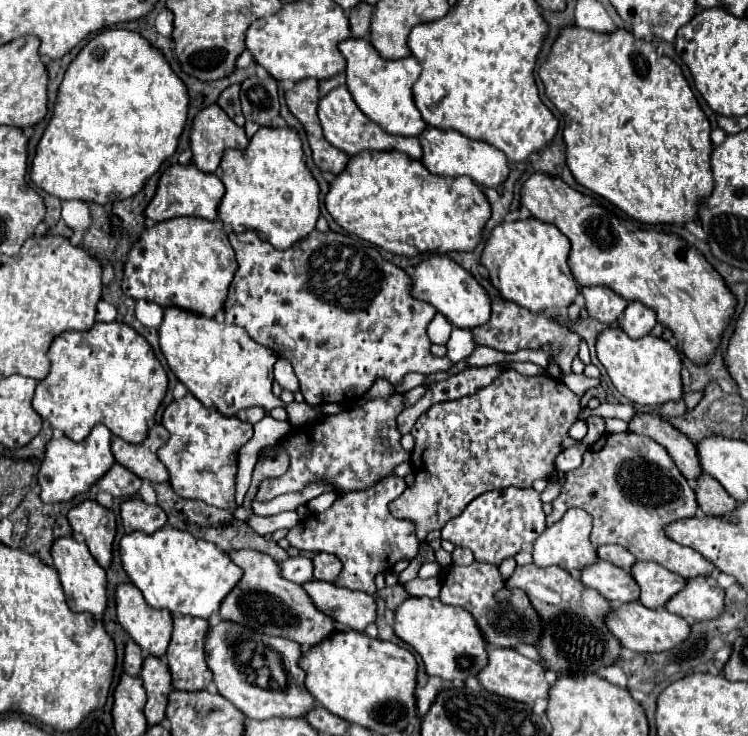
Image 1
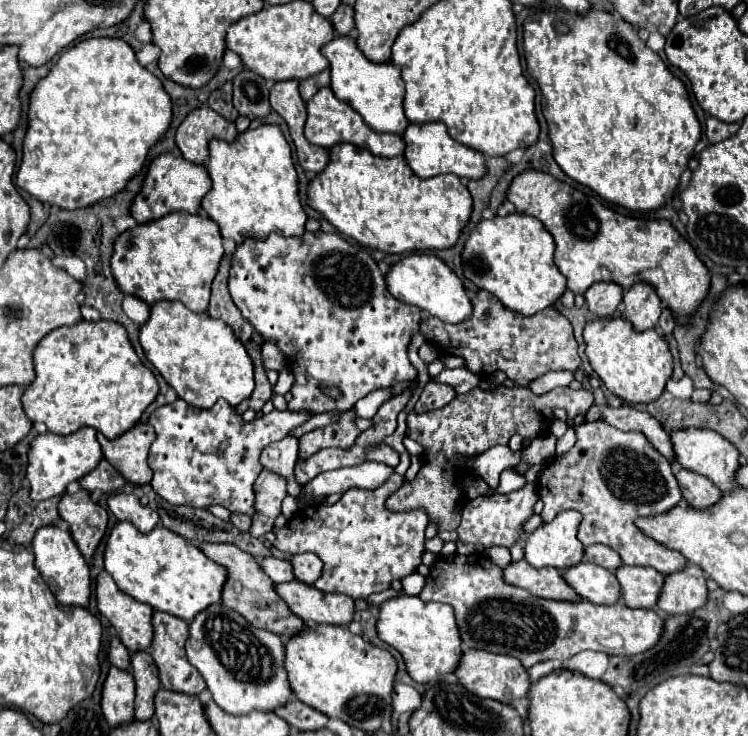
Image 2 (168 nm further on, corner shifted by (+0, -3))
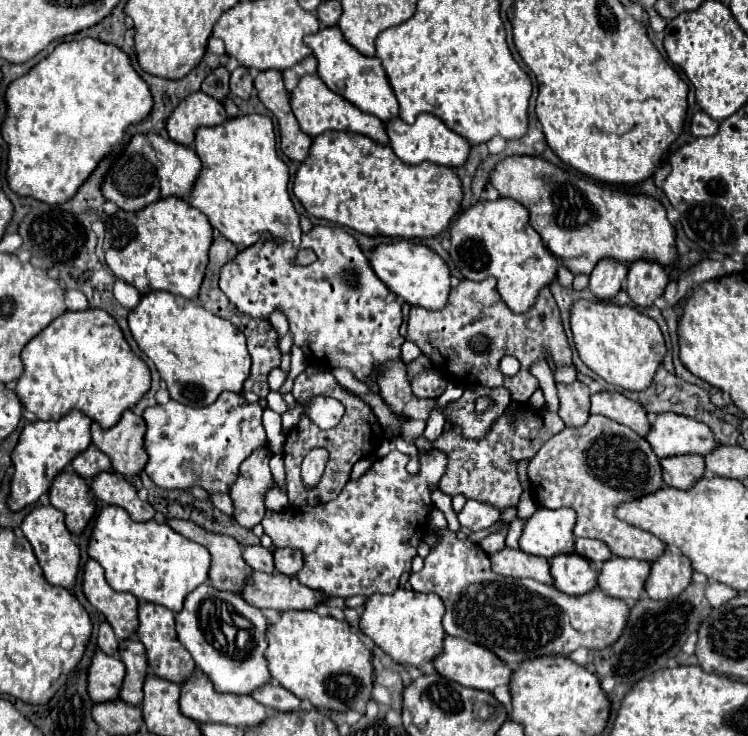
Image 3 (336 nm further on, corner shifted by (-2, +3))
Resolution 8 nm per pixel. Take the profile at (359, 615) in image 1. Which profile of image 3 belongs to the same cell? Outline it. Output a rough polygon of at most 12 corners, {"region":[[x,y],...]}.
{"region":[[254,572],[242,598],[256,608],[312,610],[324,592],[282,572]]}

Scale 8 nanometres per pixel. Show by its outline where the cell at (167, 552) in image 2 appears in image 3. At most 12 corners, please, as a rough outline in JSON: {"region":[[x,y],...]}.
{"region":[[102,508],[88,554],[114,590],[180,612],[208,550]]}

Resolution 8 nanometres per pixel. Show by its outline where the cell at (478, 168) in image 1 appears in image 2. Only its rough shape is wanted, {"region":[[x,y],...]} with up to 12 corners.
{"region":[[442,122],[408,124],[404,158],[420,178],[478,180],[484,156]]}

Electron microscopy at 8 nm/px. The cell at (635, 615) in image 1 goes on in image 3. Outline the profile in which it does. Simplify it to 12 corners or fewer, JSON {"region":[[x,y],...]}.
{"region":[[450,530],[410,574],[512,670],[612,646],[628,604],[492,572]]}

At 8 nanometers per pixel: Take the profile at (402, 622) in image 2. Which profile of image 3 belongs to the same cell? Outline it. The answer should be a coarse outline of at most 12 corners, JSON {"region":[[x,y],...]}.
{"region":[[398,588],[368,598],[360,628],[394,662],[442,652],[440,596]]}

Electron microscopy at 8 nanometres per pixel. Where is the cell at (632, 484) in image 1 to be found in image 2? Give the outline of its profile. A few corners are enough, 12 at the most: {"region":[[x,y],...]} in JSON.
{"region":[[578,424],[538,478],[544,522],[582,514],[578,540],[672,574],[682,554],[634,518],[682,502],[638,432]]}

